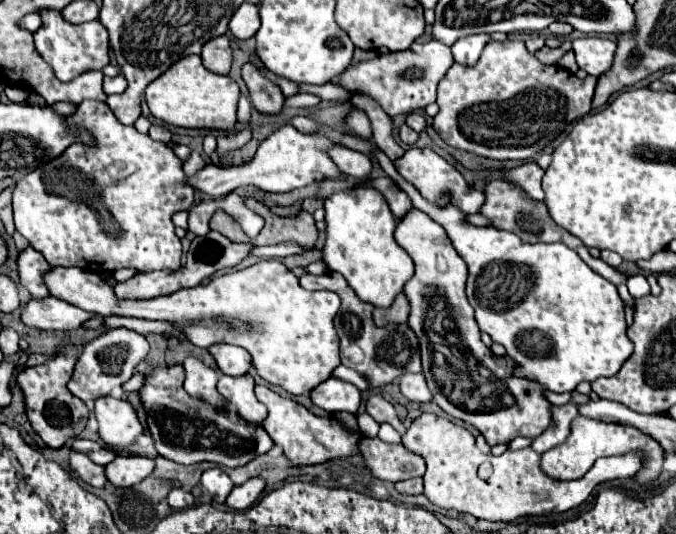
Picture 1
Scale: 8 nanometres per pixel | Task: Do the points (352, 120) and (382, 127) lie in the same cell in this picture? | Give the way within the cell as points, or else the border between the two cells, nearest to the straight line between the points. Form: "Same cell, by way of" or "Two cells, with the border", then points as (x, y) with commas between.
Two cells, with the border (353, 107), (363, 111), (363, 113), (365, 113), (365, 115), (367, 115), (367, 117), (369, 118), (373, 132), (372, 140)

